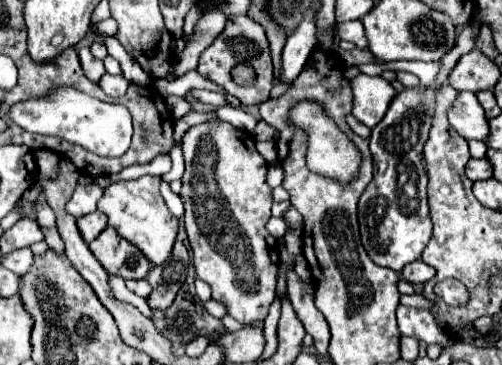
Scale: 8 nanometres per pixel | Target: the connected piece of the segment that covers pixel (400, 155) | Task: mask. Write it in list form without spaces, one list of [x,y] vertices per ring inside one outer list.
[[[405,88],[391,102],[385,118],[373,128],[369,150],[373,154],[373,180],[359,198],[359,226],[363,246],[369,258],[395,272],[421,258],[425,244],[431,240],[433,222],[427,202],[427,168],[423,162],[423,144],[427,140],[435,110],[435,88],[421,92]]]

